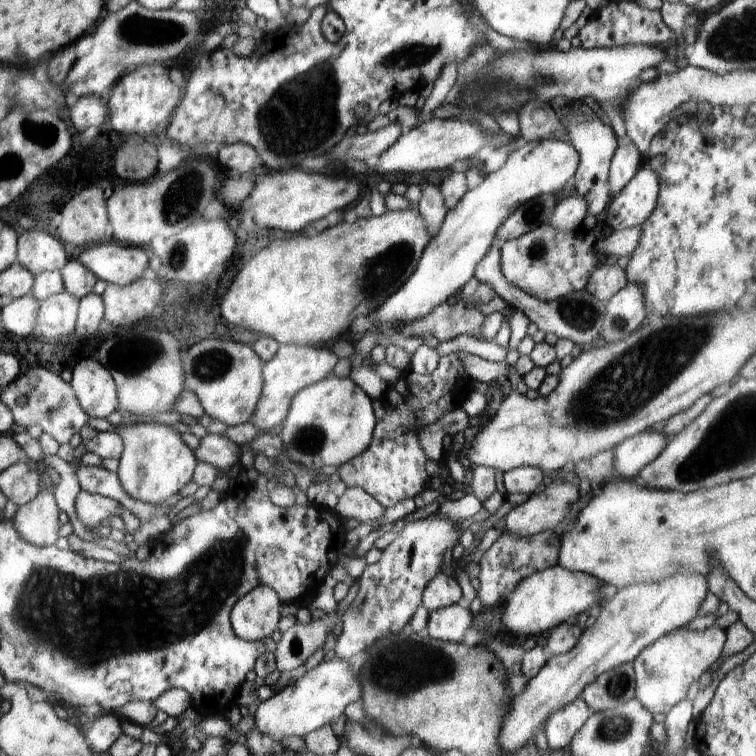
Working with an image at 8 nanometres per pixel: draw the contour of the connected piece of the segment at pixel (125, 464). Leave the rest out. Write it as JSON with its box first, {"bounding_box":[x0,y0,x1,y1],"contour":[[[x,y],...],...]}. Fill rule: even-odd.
{"bounding_box":[87,416,196,506],"contour":[[[90,416],[87,427],[98,433],[116,430],[124,437],[125,451],[120,459],[118,471],[125,491],[136,500],[155,506],[159,502],[164,502],[168,496],[180,493],[180,490],[194,479],[196,458],[180,442],[180,438],[174,432],[170,432],[170,426],[134,419],[124,427],[116,428],[108,419]]]}

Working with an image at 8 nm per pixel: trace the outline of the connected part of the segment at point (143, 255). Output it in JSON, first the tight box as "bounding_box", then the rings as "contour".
{"bounding_box":[79,242,150,285],"contour":[[[119,242],[97,244],[86,248],[79,257],[99,279],[117,285],[131,285],[144,278],[150,266],[150,254],[137,245],[124,247]]]}

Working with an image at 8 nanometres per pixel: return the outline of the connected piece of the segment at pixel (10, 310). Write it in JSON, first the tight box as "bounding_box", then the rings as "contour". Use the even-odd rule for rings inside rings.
{"bounding_box":[2,294,42,336],"contour":[[[34,294],[14,300],[12,304],[4,307],[2,314],[4,326],[8,326],[8,330],[14,334],[32,336],[32,332],[38,326],[40,310],[42,302]]]}

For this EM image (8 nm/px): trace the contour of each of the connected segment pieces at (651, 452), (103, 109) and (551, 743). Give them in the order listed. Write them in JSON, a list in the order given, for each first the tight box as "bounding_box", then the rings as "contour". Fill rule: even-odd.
[{"bounding_box":[613,431,668,479],"contour":[[[653,431],[623,440],[613,449],[617,476],[622,476],[622,479],[637,479],[639,471],[662,454],[668,440],[663,433]]]},{"bounding_box":[71,96,109,132],"contour":[[[85,96],[71,103],[71,120],[79,132],[88,130],[90,126],[104,126],[108,120],[109,105],[101,96]]]},{"bounding_box":[544,698,590,751],"contour":[[[581,698],[553,713],[544,732],[550,751],[567,751],[574,735],[582,728],[590,714],[588,704]]]}]

